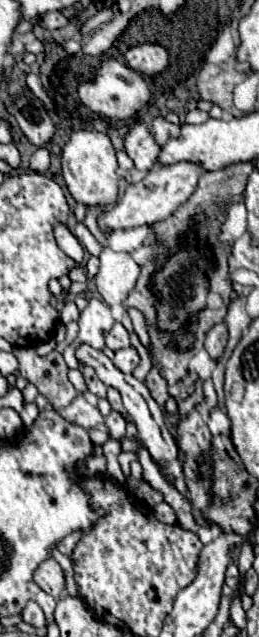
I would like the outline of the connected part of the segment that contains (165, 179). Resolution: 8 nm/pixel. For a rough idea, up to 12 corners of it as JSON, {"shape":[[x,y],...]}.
{"shape":[[197,164],[129,184],[97,224],[103,232],[169,218],[197,186]]}

